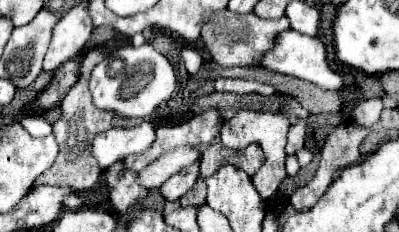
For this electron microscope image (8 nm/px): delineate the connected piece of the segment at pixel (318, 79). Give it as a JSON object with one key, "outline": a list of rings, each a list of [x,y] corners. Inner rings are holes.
{"outline":[[[286,30],[280,34],[276,46],[270,52],[266,52],[266,56],[262,58],[262,66],[268,70],[274,70],[274,72],[280,72],[280,74],[288,74],[288,76],[308,80],[308,82],[324,88],[324,90],[340,90],[344,86],[342,76],[328,66],[324,44],[318,38],[304,36],[296,30]]]}

